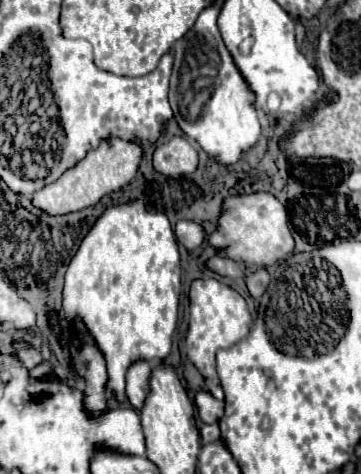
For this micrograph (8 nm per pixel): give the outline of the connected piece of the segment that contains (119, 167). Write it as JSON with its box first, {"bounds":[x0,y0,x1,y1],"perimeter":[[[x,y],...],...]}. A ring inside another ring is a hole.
{"bounds":[33,136,143,214],"perimeter":[[[115,136],[103,140],[99,148],[87,152],[87,156],[75,166],[69,168],[57,182],[47,184],[43,190],[33,194],[33,204],[45,210],[47,214],[69,214],[97,204],[105,194],[111,194],[131,182],[143,160],[143,146],[139,142],[125,142]]]}

